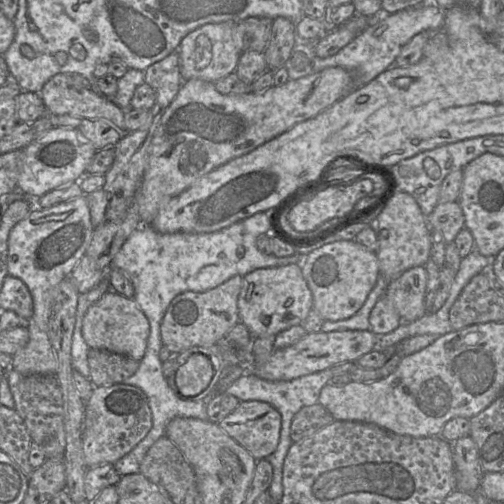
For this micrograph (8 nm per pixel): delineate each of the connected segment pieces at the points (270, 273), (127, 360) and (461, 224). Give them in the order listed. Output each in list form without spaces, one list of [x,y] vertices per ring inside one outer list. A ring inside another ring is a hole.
[[[301,264],[256,269],[243,276],[238,297],[239,319],[254,338],[268,337],[301,325],[313,309],[313,296]]]
[[[95,348],[89,349],[88,364],[94,387],[124,383],[139,368],[139,362],[130,357]]]
[[[458,201],[439,202],[426,219],[429,227],[439,231],[446,243],[454,241],[465,227],[465,216]]]

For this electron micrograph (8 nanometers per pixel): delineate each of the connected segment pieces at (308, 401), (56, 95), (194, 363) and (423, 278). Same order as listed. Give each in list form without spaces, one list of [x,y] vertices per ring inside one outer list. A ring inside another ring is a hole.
[[[330,369],[320,372],[305,375],[290,381],[268,381],[259,378],[250,370],[243,374],[227,389],[226,393],[233,395],[241,401],[262,401],[272,405],[281,415],[281,432],[280,439],[276,450],[266,459],[270,462],[273,468],[272,482],[268,488],[268,492],[273,501],[280,502],[283,496],[283,465],[287,453],[292,445],[290,437],[291,423],[296,415],[305,406],[312,406],[319,403],[321,389],[328,384],[334,374]]]
[[[59,73],[49,79],[40,91],[46,112],[79,119],[104,119],[123,134],[126,131],[124,111],[105,96],[90,88],[77,88],[67,74]]]
[[[194,353],[176,370],[174,392],[183,399],[192,399],[207,389],[212,378],[210,359],[204,354]]]
[[[416,266],[389,282],[385,294],[402,322],[414,322],[427,313],[425,306],[427,278],[425,266]]]

